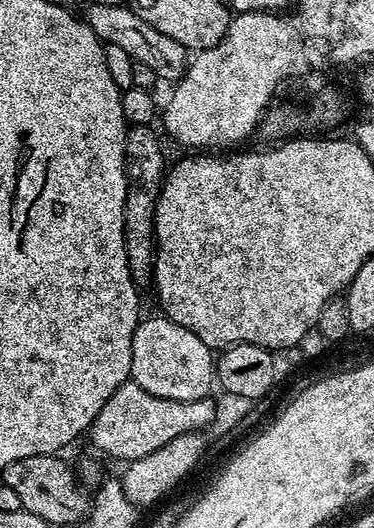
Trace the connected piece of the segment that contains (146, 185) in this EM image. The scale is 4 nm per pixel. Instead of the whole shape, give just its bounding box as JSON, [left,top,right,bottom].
[124,125,168,284]

